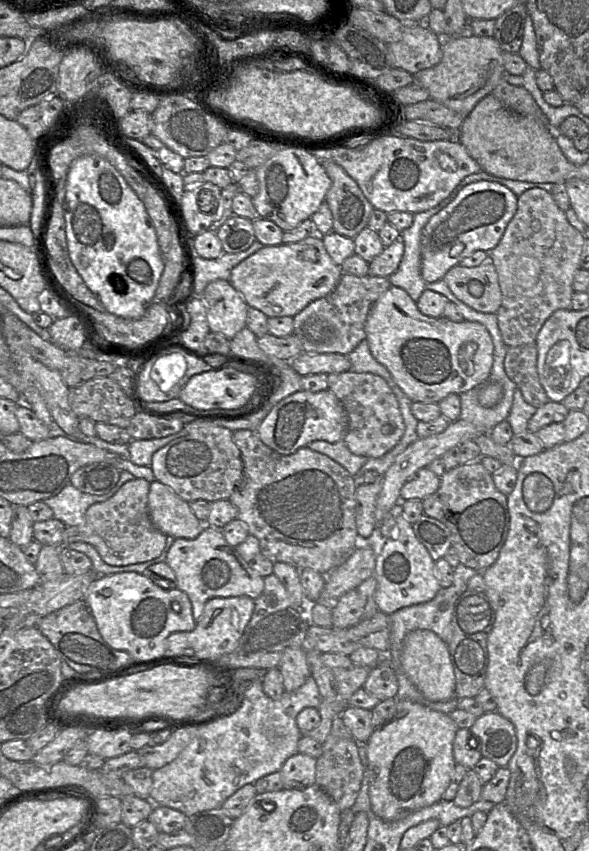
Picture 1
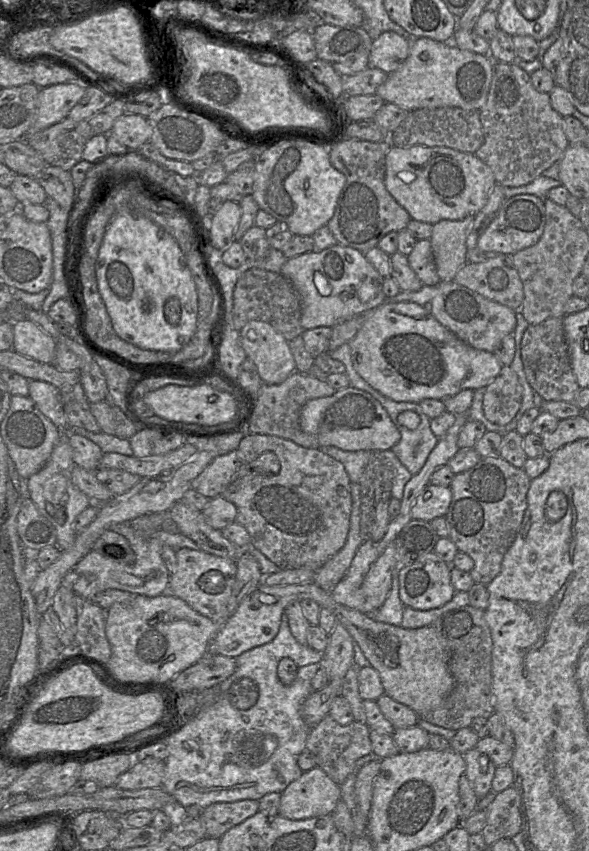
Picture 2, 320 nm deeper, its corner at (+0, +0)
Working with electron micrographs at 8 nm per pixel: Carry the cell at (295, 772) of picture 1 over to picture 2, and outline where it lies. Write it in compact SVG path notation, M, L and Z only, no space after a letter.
M316 766L281 793L279 814L292 820L330 815L341 799L340 785Z

